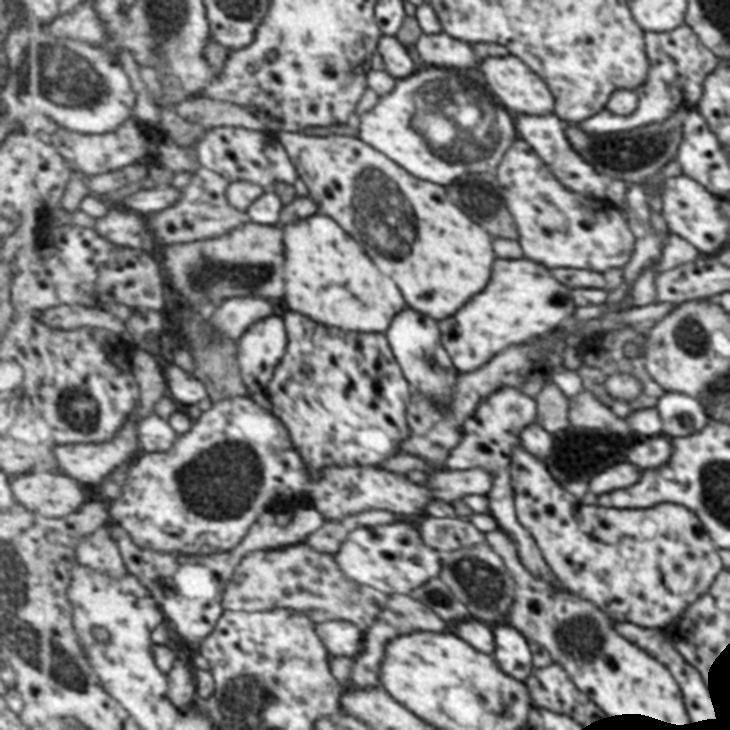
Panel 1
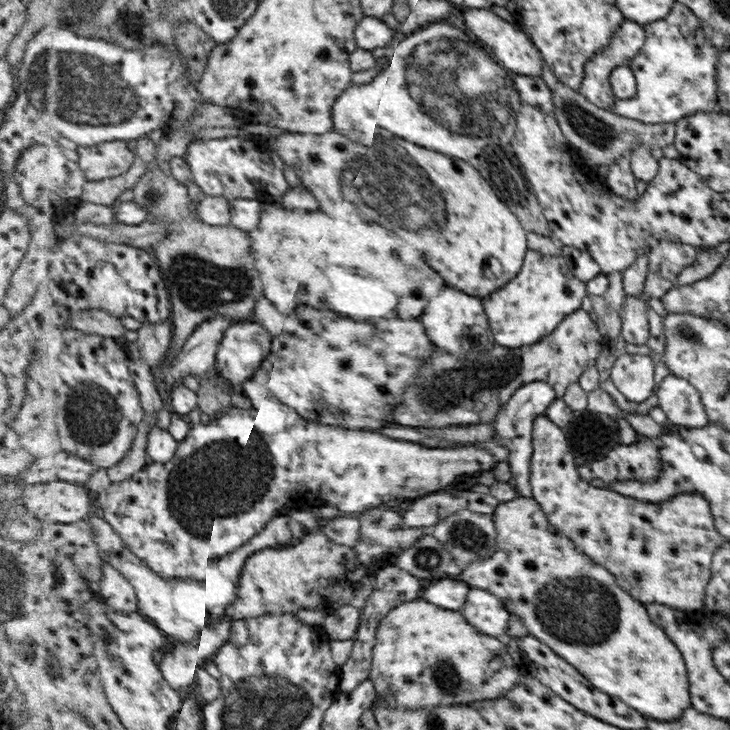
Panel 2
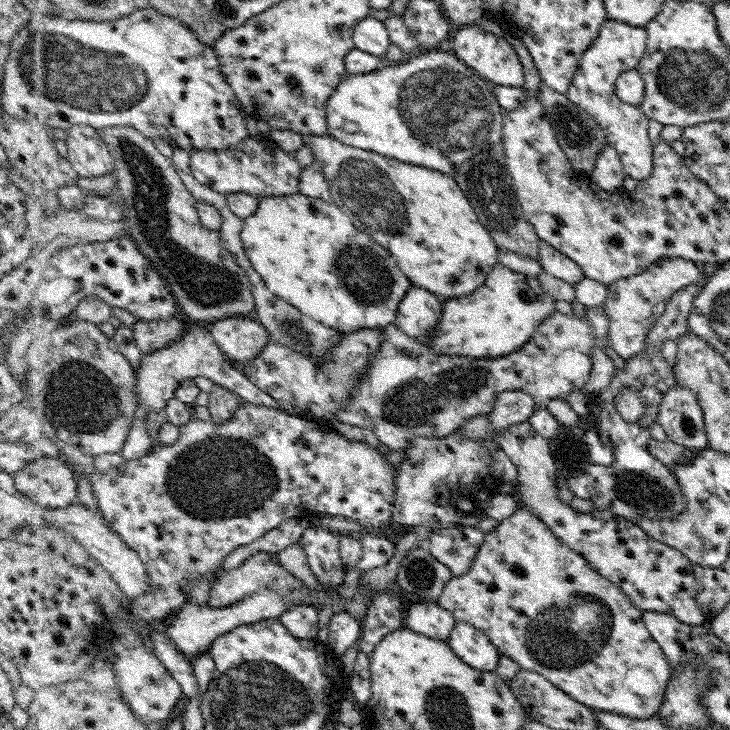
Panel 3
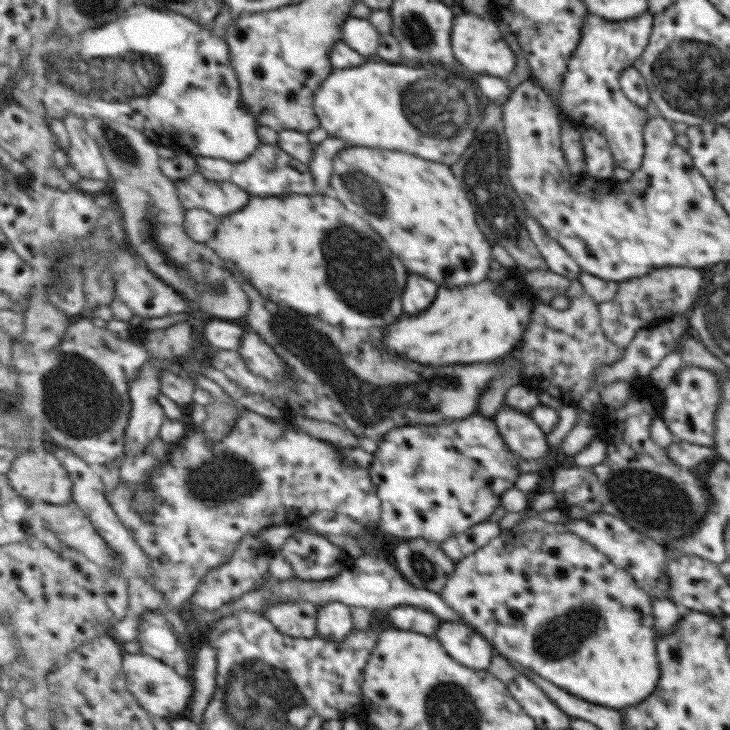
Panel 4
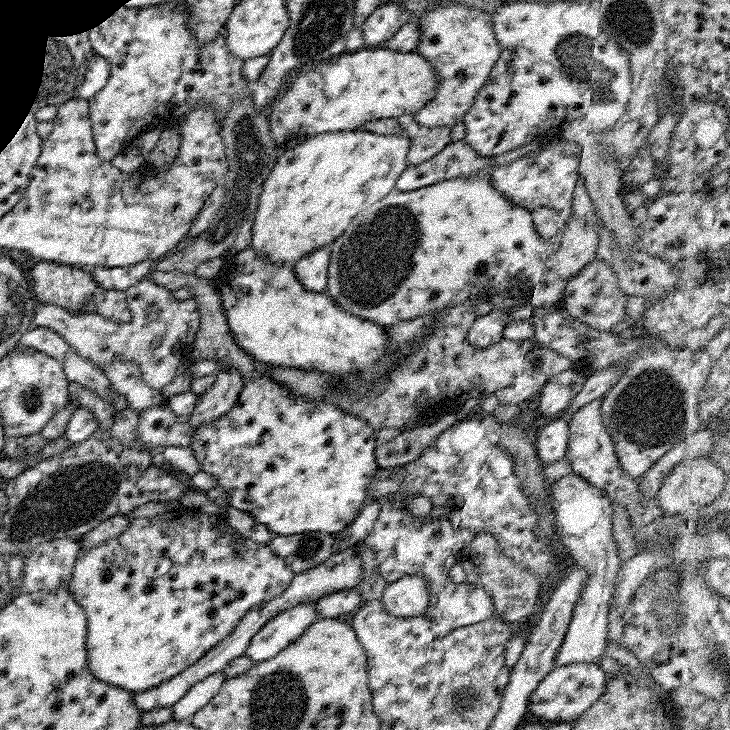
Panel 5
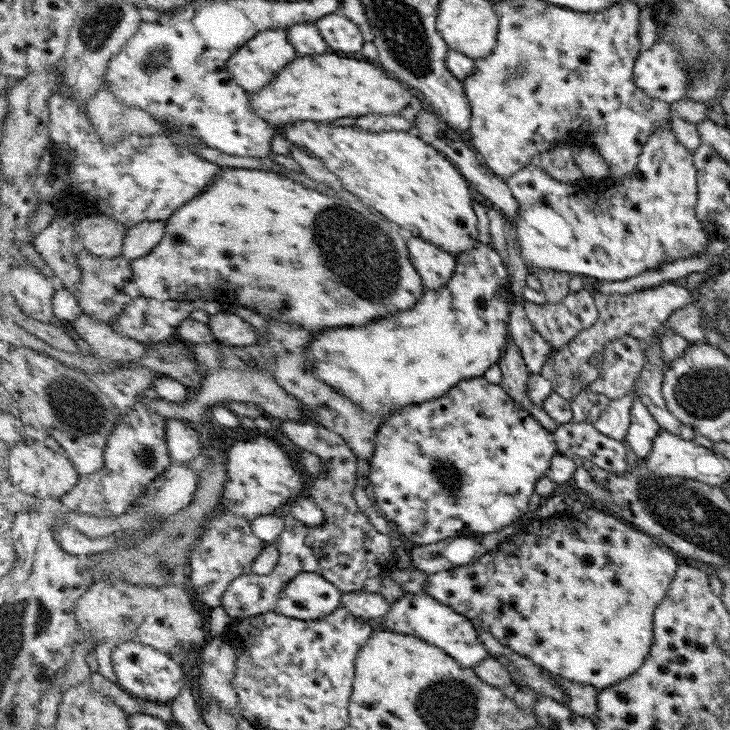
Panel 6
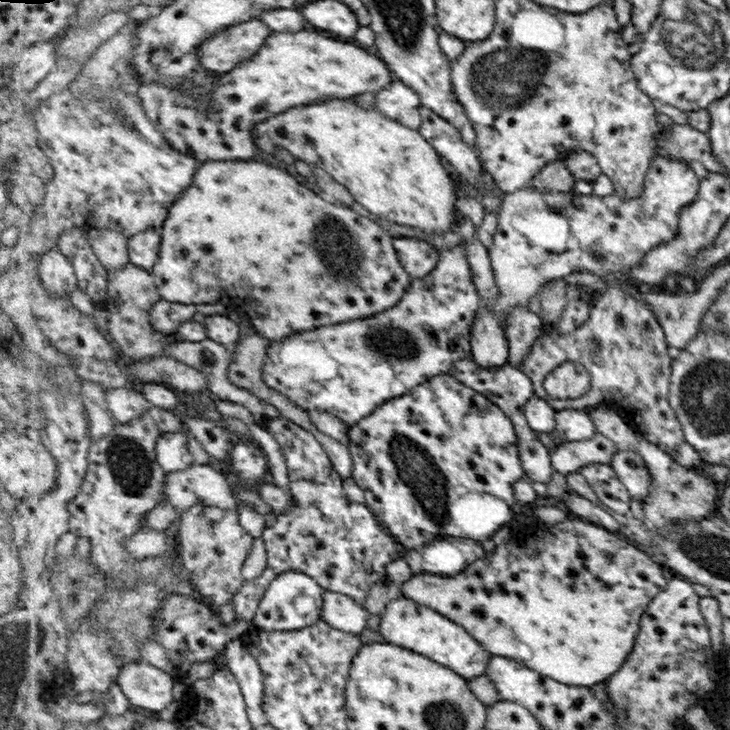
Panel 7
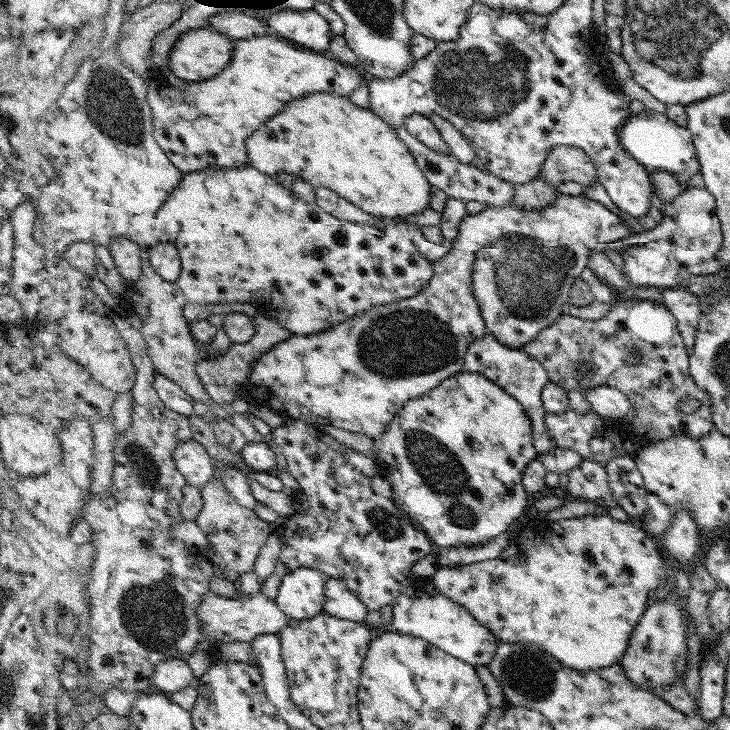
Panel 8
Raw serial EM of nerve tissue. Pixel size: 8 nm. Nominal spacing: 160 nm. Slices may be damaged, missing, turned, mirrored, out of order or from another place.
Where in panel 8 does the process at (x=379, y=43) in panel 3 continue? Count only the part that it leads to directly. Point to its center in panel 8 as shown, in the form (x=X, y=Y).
(x=309, y=28)

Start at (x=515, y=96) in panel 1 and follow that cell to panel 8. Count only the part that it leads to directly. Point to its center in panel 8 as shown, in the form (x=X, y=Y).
(x=436, y=9)

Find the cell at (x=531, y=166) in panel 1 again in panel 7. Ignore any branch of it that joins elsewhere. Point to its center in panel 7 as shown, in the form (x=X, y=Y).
(x=539, y=237)

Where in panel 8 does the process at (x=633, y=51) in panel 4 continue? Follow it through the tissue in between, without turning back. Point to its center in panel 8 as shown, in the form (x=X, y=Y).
(x=516, y=86)

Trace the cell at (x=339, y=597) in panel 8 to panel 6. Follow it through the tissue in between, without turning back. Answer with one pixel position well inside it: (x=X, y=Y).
(x=366, y=605)

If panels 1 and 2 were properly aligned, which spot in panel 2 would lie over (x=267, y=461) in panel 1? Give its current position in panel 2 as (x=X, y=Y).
(x=263, y=446)

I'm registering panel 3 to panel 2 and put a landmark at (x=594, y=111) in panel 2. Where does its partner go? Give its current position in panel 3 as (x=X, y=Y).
(x=591, y=119)

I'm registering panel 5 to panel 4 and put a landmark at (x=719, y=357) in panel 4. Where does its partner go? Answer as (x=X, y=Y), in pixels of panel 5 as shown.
(x=12, y=347)

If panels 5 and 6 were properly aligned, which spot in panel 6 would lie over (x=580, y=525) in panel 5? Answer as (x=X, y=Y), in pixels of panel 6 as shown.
(x=153, y=517)

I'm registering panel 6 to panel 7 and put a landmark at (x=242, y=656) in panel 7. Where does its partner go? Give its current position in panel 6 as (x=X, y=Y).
(x=241, y=646)

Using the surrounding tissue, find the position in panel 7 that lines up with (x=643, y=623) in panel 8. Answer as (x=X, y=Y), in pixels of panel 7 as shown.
(x=632, y=625)

